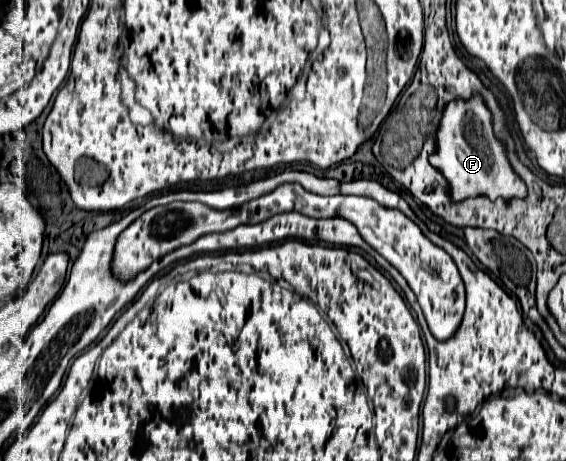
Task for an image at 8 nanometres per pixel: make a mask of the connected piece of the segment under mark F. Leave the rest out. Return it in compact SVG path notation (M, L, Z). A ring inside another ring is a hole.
M473 96L473 100L467 102L449 102L441 118L437 138L437 152L431 156L431 164L435 168L441 168L441 172L449 180L453 200L465 200L477 194L487 194L491 200L499 196L525 198L527 188L509 166L499 140L493 138L491 112L483 104L481 96Z

